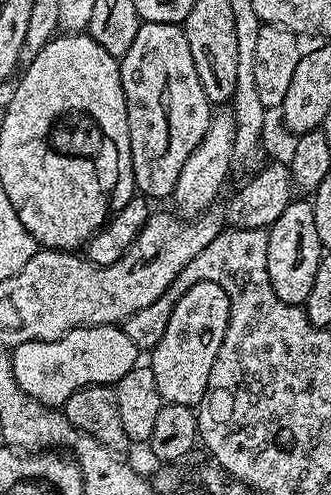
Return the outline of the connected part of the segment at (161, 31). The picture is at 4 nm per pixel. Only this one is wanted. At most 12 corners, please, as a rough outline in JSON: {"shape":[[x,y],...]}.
{"shape":[[181,24],[120,57],[136,191],[172,197],[211,105]]}

